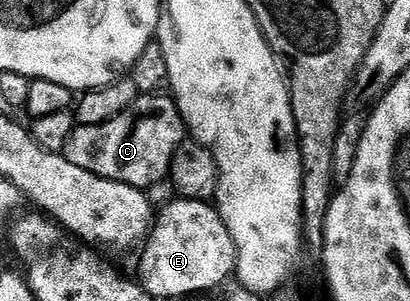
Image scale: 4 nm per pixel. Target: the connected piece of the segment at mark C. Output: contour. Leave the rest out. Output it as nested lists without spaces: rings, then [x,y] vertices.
[[[144,94],[110,122],[73,127],[62,155],[90,174],[129,184],[131,188],[148,190],[155,180],[169,175],[172,160],[181,151],[184,136],[186,140],[184,119],[180,117],[175,99],[168,94]]]

